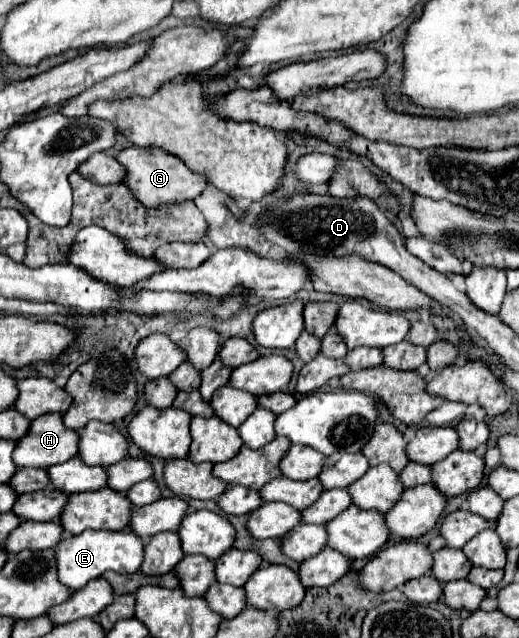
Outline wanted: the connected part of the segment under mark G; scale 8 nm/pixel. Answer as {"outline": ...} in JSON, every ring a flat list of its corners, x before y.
{"outline":[[131,146,131,148,125,148,117,154,117,162,125,166,123,184,131,190,131,194,143,206,157,206,157,204,173,204,173,202,193,200,209,186,205,176,191,172,179,158,173,158,171,154,165,154,165,150,159,150,159,148]]}

